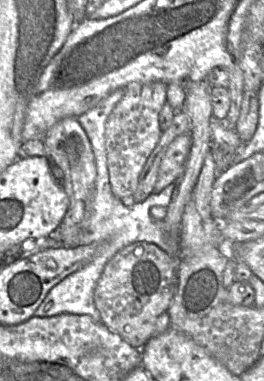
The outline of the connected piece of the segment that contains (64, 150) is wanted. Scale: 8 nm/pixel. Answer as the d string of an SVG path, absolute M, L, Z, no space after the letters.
M66 117L55 123L43 138L49 155L63 172L62 186L69 197L71 212L78 201L86 202L93 192L96 164L90 140L76 117Z

